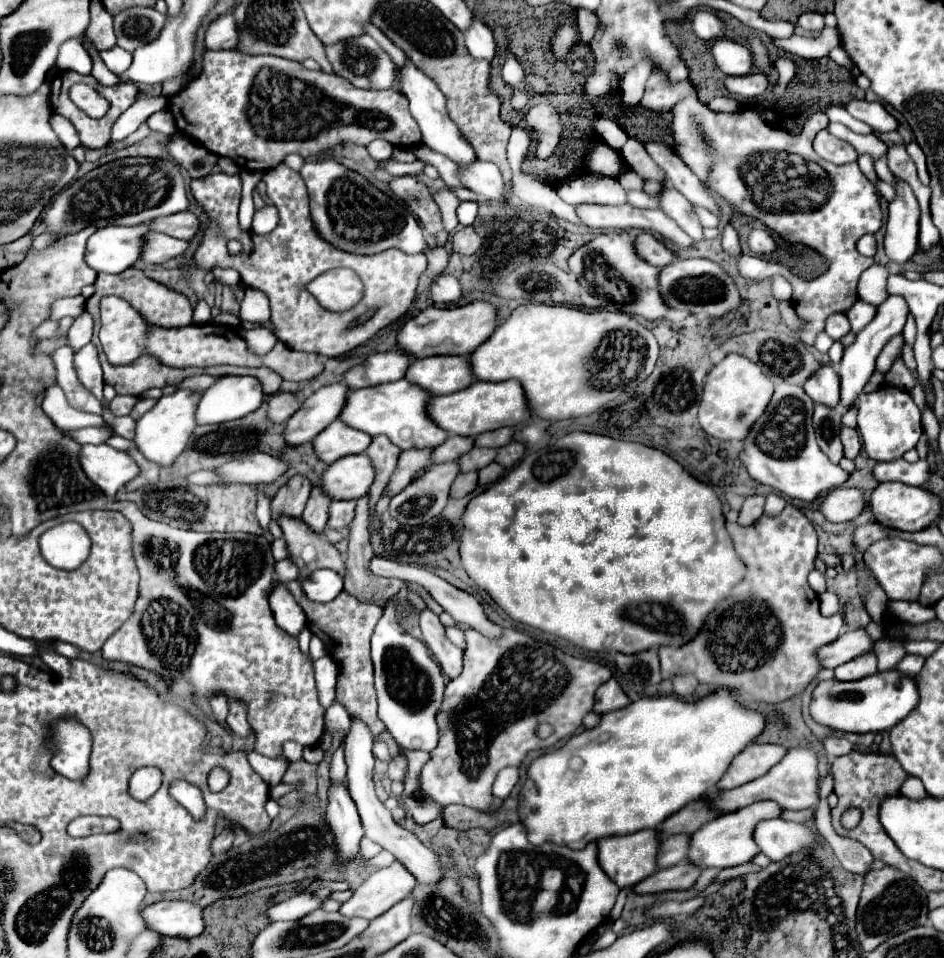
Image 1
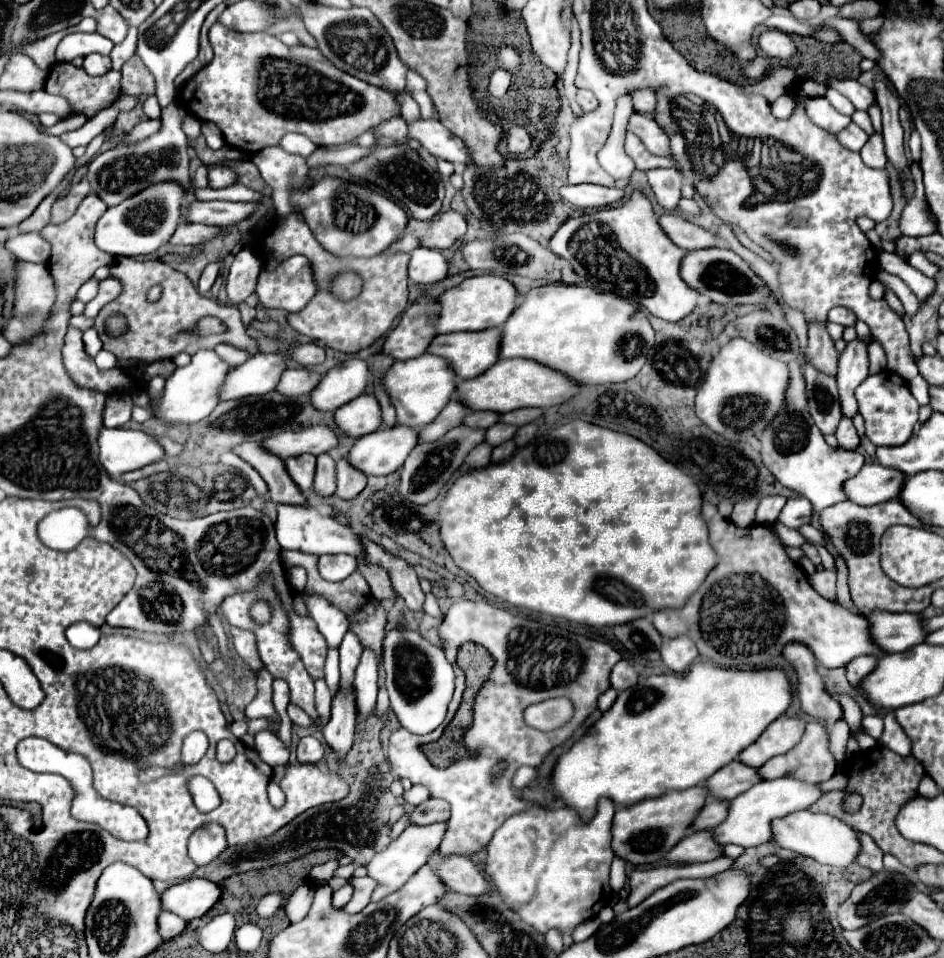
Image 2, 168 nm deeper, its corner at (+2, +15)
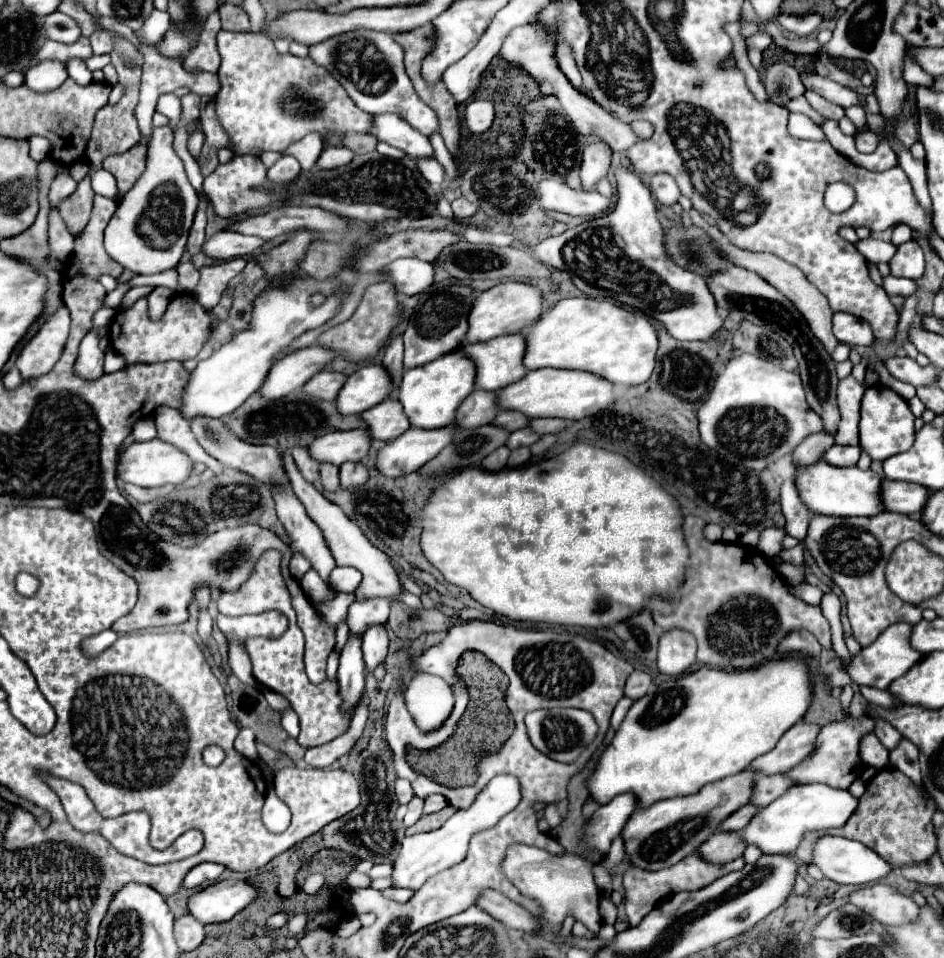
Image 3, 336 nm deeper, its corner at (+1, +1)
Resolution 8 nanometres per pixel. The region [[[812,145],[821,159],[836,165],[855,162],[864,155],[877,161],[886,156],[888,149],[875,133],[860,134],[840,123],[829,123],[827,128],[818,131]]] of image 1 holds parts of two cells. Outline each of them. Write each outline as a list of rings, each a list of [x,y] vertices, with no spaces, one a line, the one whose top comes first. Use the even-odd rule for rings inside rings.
[[[829,123],[827,129],[833,136],[851,144],[858,157],[869,155],[870,159],[877,161],[886,156],[887,144],[879,140],[875,133],[860,134],[840,123]]]
[[[827,128],[816,133],[812,145],[815,153],[821,156],[821,159],[836,165],[849,164],[858,160],[858,154],[853,146],[833,136]]]

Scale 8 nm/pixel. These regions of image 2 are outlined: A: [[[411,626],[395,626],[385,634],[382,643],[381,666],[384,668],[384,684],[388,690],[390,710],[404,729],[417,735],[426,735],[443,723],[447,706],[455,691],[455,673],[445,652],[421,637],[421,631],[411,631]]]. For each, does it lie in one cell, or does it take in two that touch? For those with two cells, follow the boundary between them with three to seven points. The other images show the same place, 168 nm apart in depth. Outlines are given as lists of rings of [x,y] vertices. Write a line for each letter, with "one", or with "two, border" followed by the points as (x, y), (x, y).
A: one

